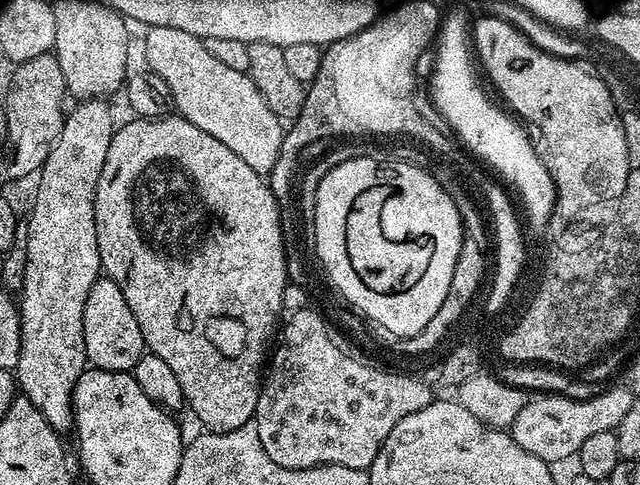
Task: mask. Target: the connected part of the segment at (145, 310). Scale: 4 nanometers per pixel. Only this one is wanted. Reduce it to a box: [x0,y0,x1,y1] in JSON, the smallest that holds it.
[94,116,287,434]

